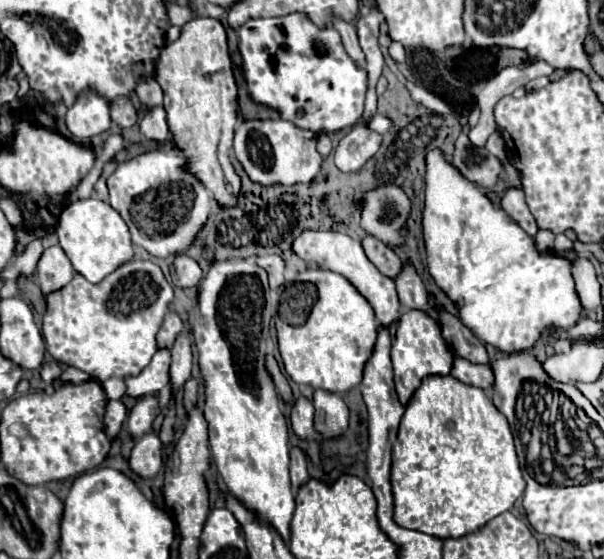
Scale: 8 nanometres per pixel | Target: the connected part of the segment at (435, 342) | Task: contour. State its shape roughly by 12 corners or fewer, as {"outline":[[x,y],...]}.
{"outline":[[405,311],[391,349],[407,405],[423,377],[451,375],[439,323]]}

